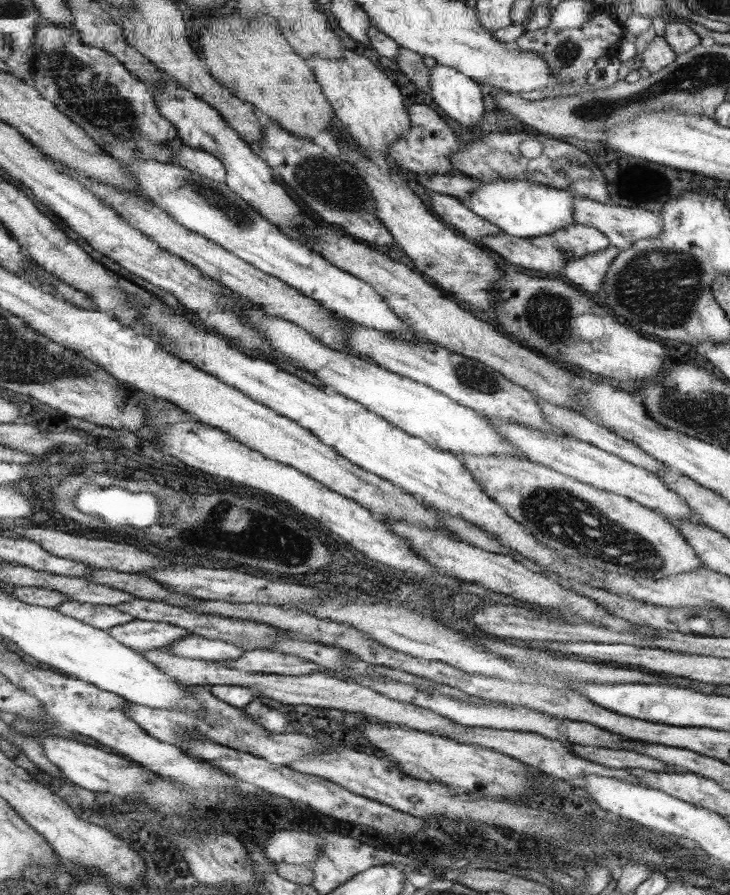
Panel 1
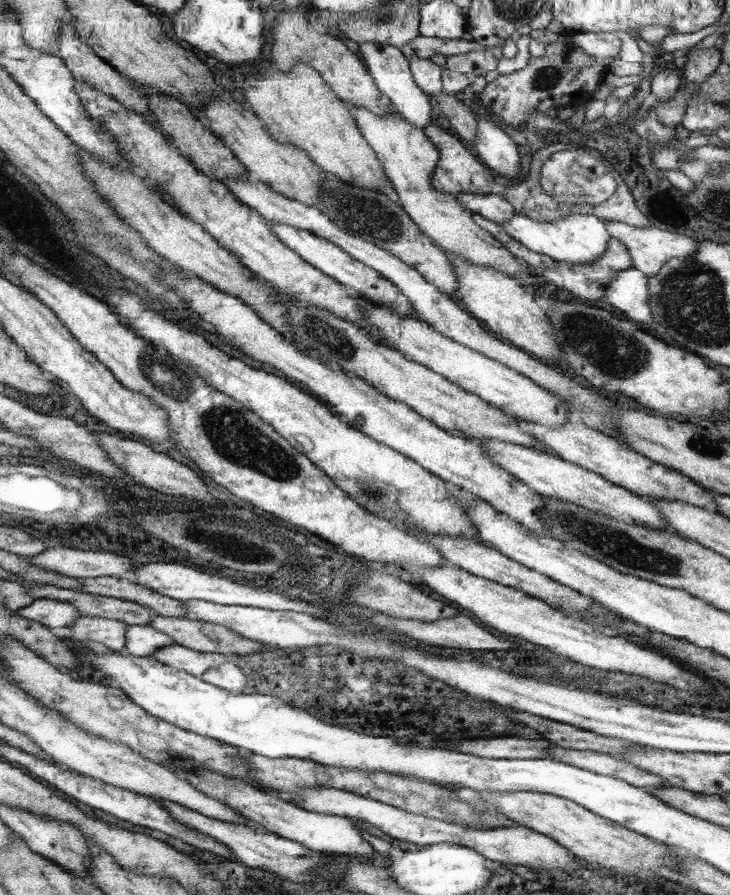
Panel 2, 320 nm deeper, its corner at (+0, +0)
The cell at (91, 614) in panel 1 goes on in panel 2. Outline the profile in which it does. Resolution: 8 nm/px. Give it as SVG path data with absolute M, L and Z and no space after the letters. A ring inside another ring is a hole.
M34 599L29 607L17 610L16 614L27 620L37 621L46 628L72 628L74 620L82 618L82 615L71 604L52 599Z

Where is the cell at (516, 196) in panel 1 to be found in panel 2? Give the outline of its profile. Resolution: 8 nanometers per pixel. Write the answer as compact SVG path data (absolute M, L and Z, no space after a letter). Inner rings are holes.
M516 214L502 224L504 230L520 241L526 248L545 254L554 260L570 264L592 264L609 250L612 234L608 224L601 218L590 215L571 215L556 221L541 222Z

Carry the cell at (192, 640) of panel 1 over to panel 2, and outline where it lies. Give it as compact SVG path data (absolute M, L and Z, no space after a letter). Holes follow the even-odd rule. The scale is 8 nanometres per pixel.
M130 625L125 647L132 656L153 656L154 651L172 643L173 640L168 635L154 630L149 625Z

